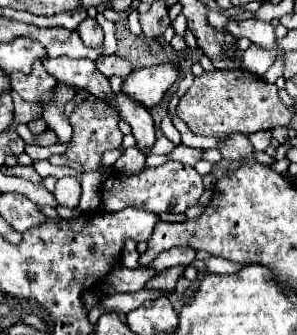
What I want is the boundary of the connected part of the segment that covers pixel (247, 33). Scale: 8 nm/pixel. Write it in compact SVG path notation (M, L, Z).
M229 17L229 23L225 25L225 29L233 35L233 37L247 37L251 43L265 47L265 49L273 49L275 47L275 33L273 33L273 25L261 19L245 19L245 21L235 21L233 17Z

